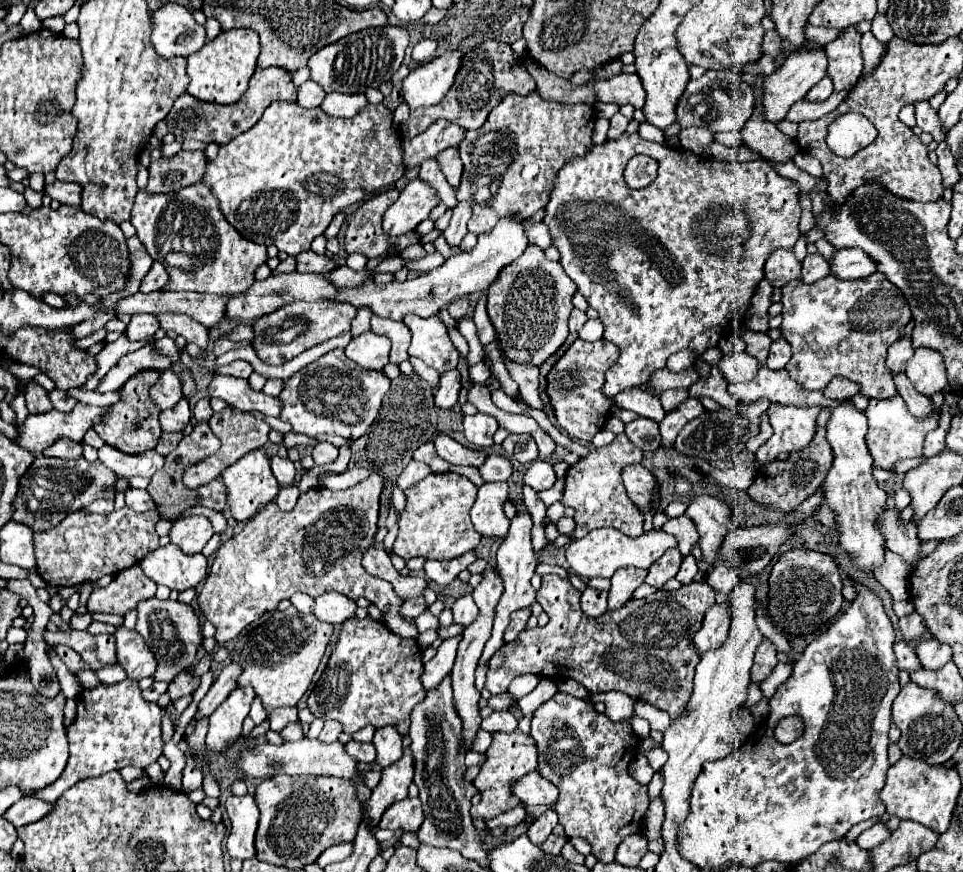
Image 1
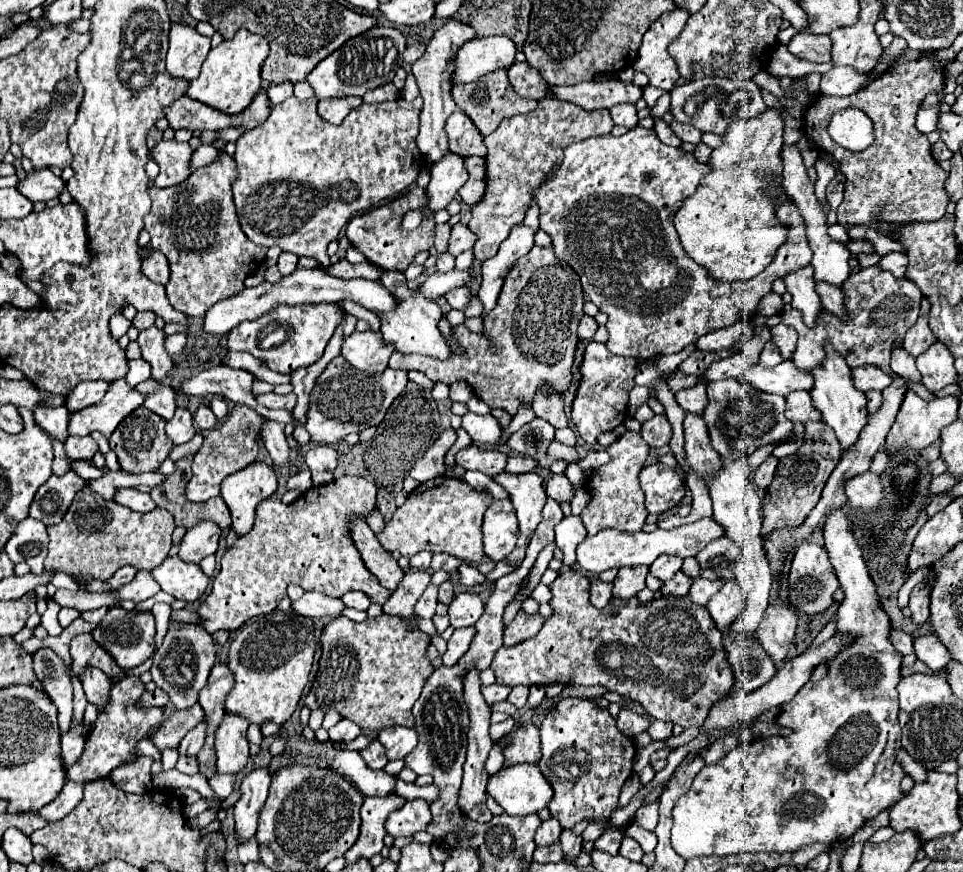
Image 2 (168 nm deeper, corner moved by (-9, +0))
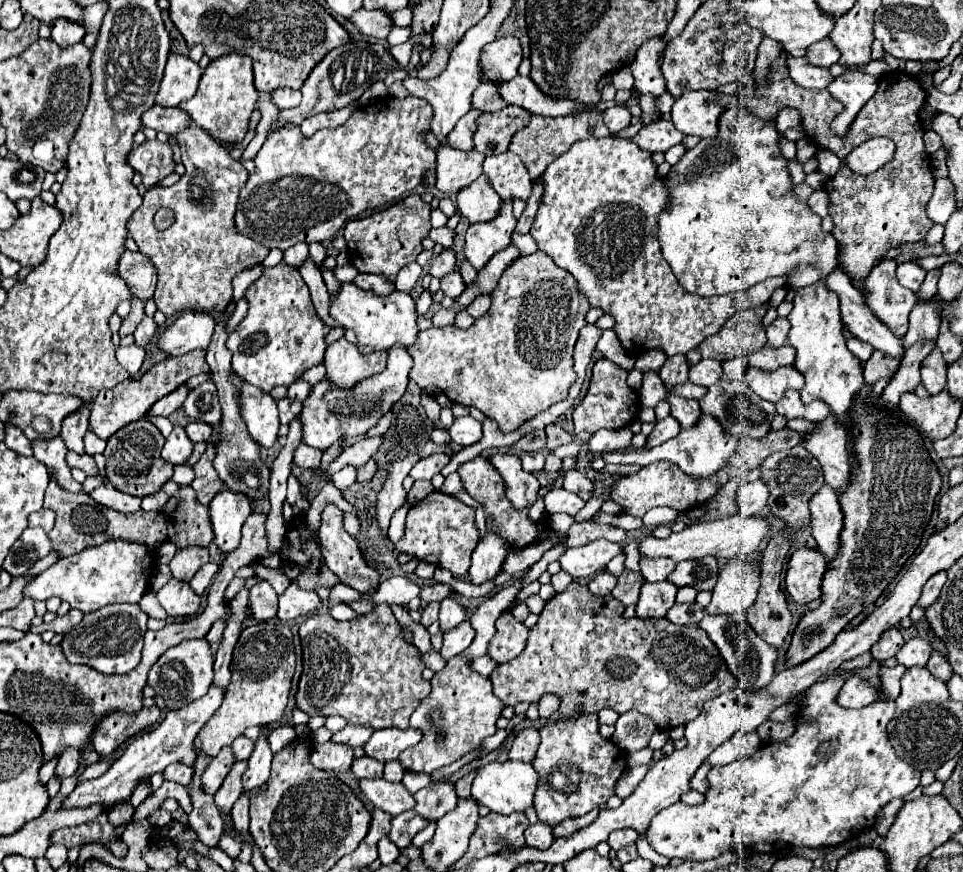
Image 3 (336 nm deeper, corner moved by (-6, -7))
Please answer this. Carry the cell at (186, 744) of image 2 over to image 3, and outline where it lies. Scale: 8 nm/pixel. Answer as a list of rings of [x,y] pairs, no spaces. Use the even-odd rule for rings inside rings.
[[[175,762],[171,766],[165,768],[165,780],[173,780],[183,784],[185,788],[191,784],[191,776],[193,776],[193,768],[183,764],[183,762]]]

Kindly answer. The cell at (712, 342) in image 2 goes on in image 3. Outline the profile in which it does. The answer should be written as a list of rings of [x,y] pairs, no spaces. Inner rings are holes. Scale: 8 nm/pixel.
[[[683,354],[671,356],[665,360],[659,378],[667,384],[667,386],[679,386],[685,384],[689,380],[689,362]]]

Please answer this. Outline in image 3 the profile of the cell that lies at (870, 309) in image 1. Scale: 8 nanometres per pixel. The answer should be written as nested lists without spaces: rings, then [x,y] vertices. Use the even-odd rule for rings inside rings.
[[[895,260],[879,262],[863,282],[863,298],[871,312],[901,338],[907,332],[907,318],[917,304],[917,296],[897,282],[895,268]]]

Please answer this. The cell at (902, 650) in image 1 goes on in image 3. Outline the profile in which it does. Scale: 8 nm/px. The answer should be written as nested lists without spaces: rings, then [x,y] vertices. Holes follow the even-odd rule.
[[[889,628],[881,638],[879,642],[871,648],[871,654],[877,658],[877,660],[887,660],[891,656],[895,656],[895,652],[899,652],[899,648],[905,644],[901,632],[897,628]]]

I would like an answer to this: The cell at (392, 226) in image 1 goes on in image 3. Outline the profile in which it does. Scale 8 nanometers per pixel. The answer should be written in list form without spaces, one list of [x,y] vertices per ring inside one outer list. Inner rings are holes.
[[[447,146],[437,150],[435,174],[437,174],[437,190],[445,192],[447,196],[457,194],[461,188],[469,186],[475,178],[483,174],[483,160],[485,156],[479,152],[459,152]]]

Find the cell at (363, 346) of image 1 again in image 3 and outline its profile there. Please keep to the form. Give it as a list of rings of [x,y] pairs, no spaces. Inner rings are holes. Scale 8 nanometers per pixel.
[[[347,338],[333,342],[325,350],[327,378],[341,388],[351,388],[359,380],[383,372],[385,366],[387,366],[387,352],[363,354],[355,344],[347,342]]]

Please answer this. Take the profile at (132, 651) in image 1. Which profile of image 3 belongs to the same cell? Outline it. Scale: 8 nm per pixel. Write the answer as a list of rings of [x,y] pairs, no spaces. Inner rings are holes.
[[[111,604],[97,612],[85,614],[83,622],[65,634],[61,648],[71,664],[87,664],[101,674],[127,674],[137,668],[143,650],[149,616],[139,604]]]

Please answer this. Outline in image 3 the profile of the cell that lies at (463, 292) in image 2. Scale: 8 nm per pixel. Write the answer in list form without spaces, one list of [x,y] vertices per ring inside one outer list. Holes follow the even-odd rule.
[[[457,270],[443,276],[443,280],[441,280],[441,290],[451,300],[457,300],[463,294],[463,288],[465,288],[465,282],[463,282],[463,278],[461,278],[461,274]]]

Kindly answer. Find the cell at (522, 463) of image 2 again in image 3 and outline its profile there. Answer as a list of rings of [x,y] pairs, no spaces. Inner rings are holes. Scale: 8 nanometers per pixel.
[[[543,452],[523,456],[523,470],[525,472],[539,472],[539,470],[543,470],[543,464],[545,464],[545,454]]]

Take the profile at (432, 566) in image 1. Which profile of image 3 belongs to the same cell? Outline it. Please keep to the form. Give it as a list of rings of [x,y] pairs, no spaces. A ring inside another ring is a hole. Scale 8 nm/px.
[[[429,602],[427,608],[423,610],[421,624],[423,624],[423,626],[429,626],[431,622],[437,622],[437,618],[439,618],[439,602]]]

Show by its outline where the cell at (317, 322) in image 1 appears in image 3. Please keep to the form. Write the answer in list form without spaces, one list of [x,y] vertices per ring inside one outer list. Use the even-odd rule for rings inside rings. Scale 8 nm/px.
[[[285,262],[265,268],[263,276],[245,292],[249,310],[245,320],[227,338],[233,354],[233,370],[249,384],[271,392],[275,386],[291,386],[307,368],[323,362],[325,336],[329,328],[317,316],[307,284],[299,272]]]

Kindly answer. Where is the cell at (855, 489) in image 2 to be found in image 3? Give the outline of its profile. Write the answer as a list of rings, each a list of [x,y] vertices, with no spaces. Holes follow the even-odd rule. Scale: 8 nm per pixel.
[[[833,416],[817,424],[817,430],[811,432],[807,440],[807,450],[821,462],[825,484],[829,484],[835,492],[843,490],[851,480],[851,466],[845,444],[847,430],[835,424]]]

